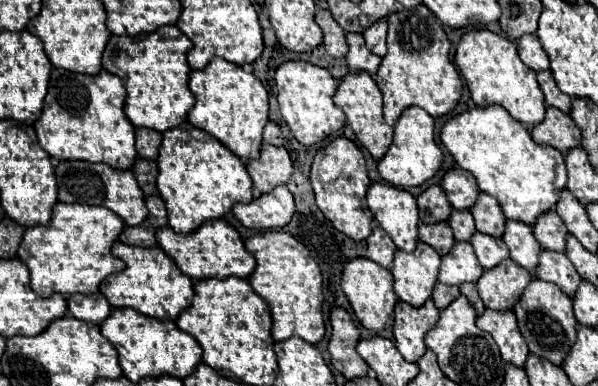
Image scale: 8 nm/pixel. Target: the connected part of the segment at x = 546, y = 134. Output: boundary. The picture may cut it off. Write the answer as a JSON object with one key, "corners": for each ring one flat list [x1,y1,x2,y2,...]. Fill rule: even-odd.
{"corners":[[547,108,545,120,533,128,531,136,533,136,533,140,537,144,545,144,545,146,557,148,563,156,571,148,579,148,581,146,581,132,575,128,571,116,563,114,557,108]]}

